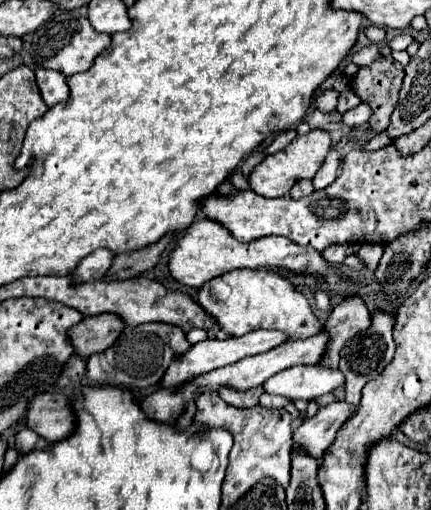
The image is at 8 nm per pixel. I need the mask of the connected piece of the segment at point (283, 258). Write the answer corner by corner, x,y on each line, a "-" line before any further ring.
200,220
190,224
182,236
176,238
176,246
174,250
168,254
168,272
170,276
188,286
188,288
200,288
204,282
236,270
236,268
286,268
286,270
294,270
294,272
308,272
308,274
318,274
322,278
326,278
328,286
346,296
350,292
354,292
352,284
342,280
340,274
336,272
334,266
330,266
320,252
316,252
314,248
302,248
290,240
286,240
284,236
266,236
266,238
258,238
252,242
240,242
234,236
230,236
230,232
226,228
222,228
218,222
212,220

